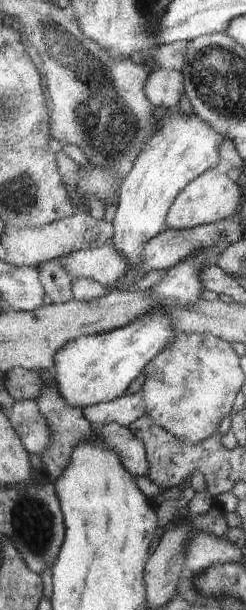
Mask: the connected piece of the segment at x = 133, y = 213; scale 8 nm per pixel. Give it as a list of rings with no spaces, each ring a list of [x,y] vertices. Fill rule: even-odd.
[[[178,108],[170,110],[170,113],[161,120],[159,133],[147,141],[146,149],[137,159],[135,168],[122,183],[118,211],[113,222],[113,242],[118,251],[129,259],[132,267],[124,278],[109,285],[111,293],[126,292],[128,290],[122,290],[124,283],[138,285],[146,277],[145,247],[169,228],[168,216],[179,195],[208,170],[222,168],[219,145],[228,137],[196,113],[188,117]]]

